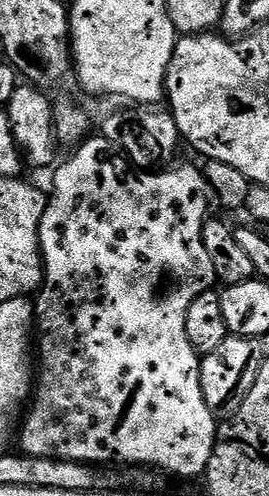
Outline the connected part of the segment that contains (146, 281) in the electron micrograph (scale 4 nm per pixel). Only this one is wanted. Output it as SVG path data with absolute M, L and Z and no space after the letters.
M86 137L74 149L78 150L56 167L53 194L51 190L39 228L41 257L45 264L45 277L35 294L35 354L39 361L35 366L35 389L19 426L20 449L33 457L86 464L118 462L121 468L152 468L166 475L174 474L177 478L200 479L211 460L219 423L211 416L203 400L201 358L191 340L187 340L187 308L191 308L191 300L195 300L195 296L218 285L215 264L211 264L211 256L207 256L207 244L203 244L203 228L207 221L205 213L209 210L209 202L211 206L209 181L205 179L200 165L177 166L174 170L161 170L158 174L136 170L123 159L113 158L115 146L109 139L93 137Z

